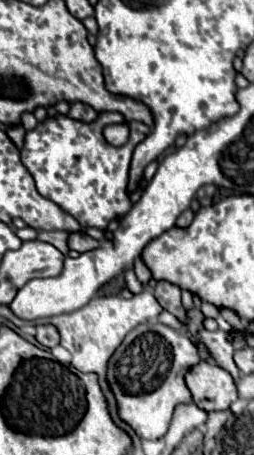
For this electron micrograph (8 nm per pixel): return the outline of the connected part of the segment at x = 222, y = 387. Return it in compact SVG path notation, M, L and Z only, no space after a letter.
M200 361L198 365L190 367L184 381L192 393L192 401L204 411L228 409L238 399L230 373L214 363Z

